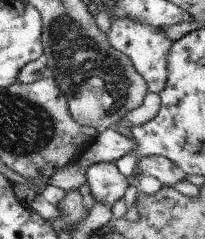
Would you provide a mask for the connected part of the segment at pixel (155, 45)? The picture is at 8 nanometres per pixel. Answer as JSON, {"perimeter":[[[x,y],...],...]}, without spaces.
{"perimeter":[[[117,18],[111,21],[106,32],[106,42],[131,60],[132,67],[145,81],[147,90],[154,93],[163,90],[167,78],[166,54],[172,42],[165,38],[161,29]]]}

